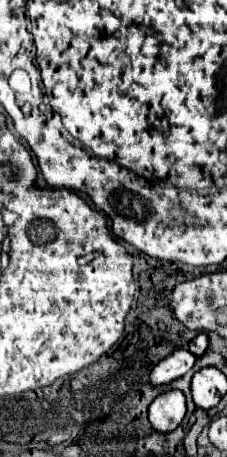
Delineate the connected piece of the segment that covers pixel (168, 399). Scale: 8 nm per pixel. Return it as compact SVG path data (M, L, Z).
M180 390L160 394L148 408L148 420L156 432L172 432L180 426L186 414L186 398Z

